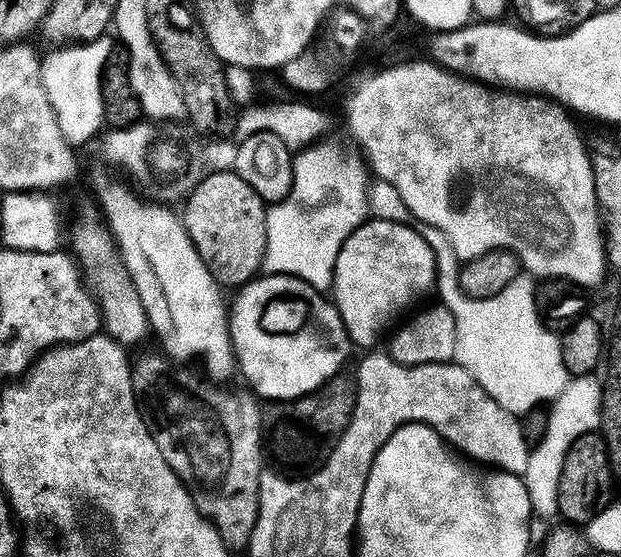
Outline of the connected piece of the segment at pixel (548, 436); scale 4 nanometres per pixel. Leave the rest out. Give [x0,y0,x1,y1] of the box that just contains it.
[522,374,602,519]

